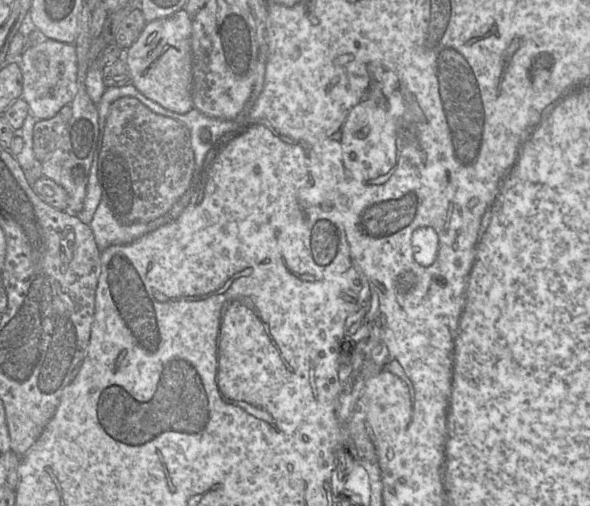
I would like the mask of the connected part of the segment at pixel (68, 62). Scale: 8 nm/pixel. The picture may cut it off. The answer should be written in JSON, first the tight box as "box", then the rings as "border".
{"box":[18,38,78,120],"border":[[[49,38],[34,39],[34,41],[29,43],[28,47],[24,50],[18,62],[23,77],[23,89],[21,98],[23,98],[28,103],[30,113],[35,118],[37,118],[38,120],[53,118],[61,110],[61,108],[63,108],[65,105],[71,104],[71,102],[74,100],[75,95],[78,91],[78,80],[77,80],[78,60],[77,60],[77,51],[74,44],[66,44]]]}

